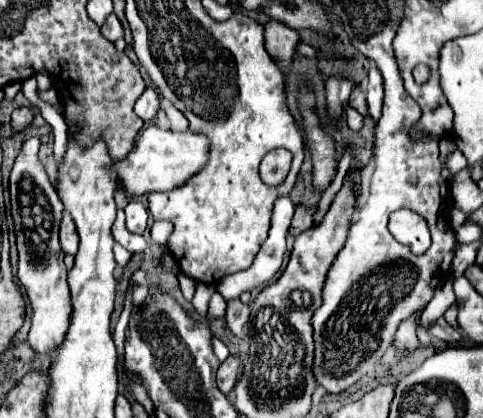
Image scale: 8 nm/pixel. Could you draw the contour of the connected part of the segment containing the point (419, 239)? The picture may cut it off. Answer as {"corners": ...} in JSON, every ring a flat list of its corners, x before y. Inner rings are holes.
{"corners":[[400,209,392,213,388,228,398,242,410,245,410,249,418,255,430,247,430,229,426,221,409,209]]}

